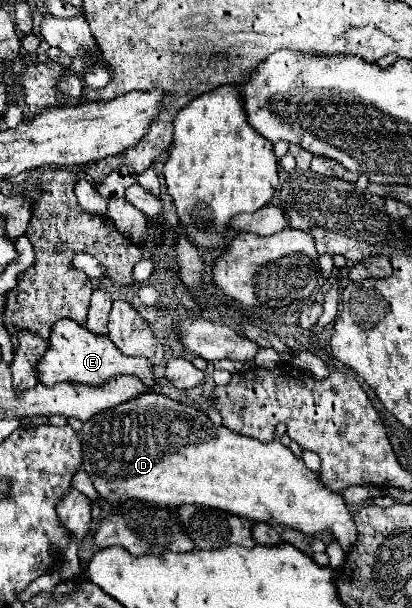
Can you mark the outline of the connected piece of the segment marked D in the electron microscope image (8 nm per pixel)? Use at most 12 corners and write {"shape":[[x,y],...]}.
{"shape":[[143,392],[83,422],[99,496],[199,504],[351,552],[345,498],[279,440]]}

